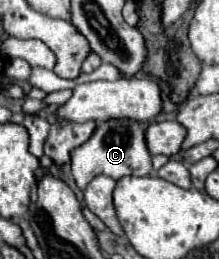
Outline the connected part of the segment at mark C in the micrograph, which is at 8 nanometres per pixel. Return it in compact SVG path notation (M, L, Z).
M106 120L96 122L94 134L78 148L72 150L72 176L76 186L84 190L88 182L100 174L120 180L122 176L148 176L152 172L150 152L146 146L146 126L138 120Z

